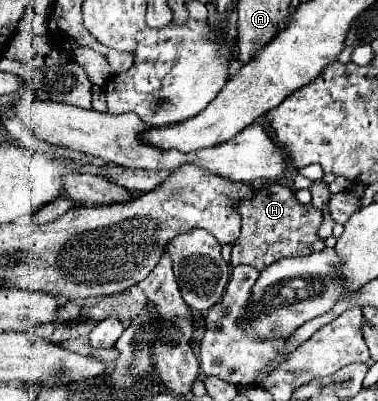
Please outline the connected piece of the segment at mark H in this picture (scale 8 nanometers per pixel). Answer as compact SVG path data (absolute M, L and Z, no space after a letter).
M281 183L263 187L251 199L237 203L235 209L241 215L243 227L231 251L231 265L251 265L257 271L263 271L283 257L311 255L325 249L325 241L317 235L317 229L323 223L323 213L311 203L301 205L293 191Z

